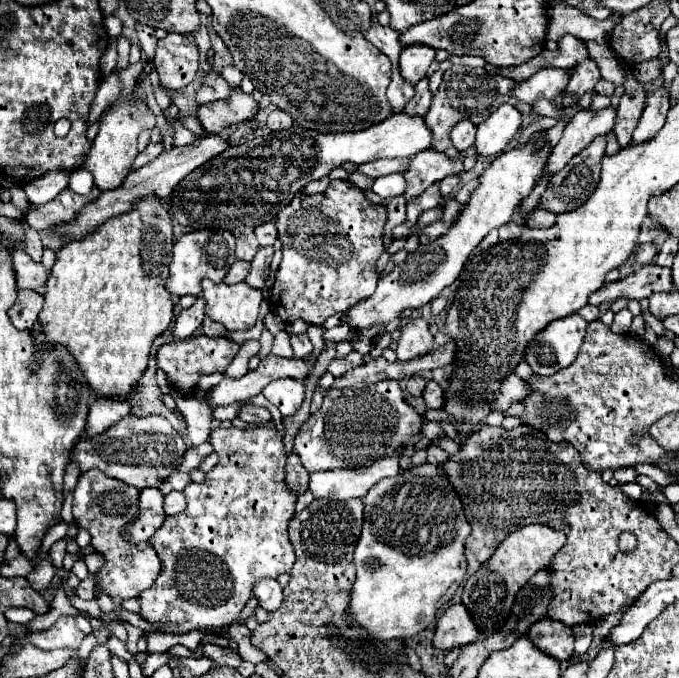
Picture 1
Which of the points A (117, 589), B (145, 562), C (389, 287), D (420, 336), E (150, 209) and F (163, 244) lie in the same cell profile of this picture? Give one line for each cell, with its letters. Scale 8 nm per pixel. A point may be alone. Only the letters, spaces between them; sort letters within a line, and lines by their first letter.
A B
C
D
E F

